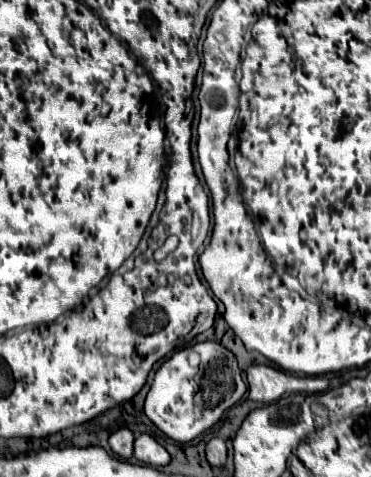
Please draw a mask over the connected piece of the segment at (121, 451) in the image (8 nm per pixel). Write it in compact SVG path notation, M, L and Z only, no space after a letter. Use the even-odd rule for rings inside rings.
M119 428L109 436L109 446L119 458L131 460L133 458L133 440L135 440L135 436L129 428Z

